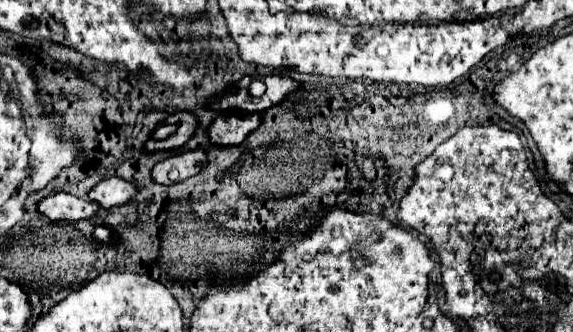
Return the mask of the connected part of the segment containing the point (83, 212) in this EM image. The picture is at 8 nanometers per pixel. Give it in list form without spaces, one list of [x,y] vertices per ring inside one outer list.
[[[56,193],[38,201],[38,211],[50,221],[78,221],[88,219],[98,211],[98,205],[68,193]]]

